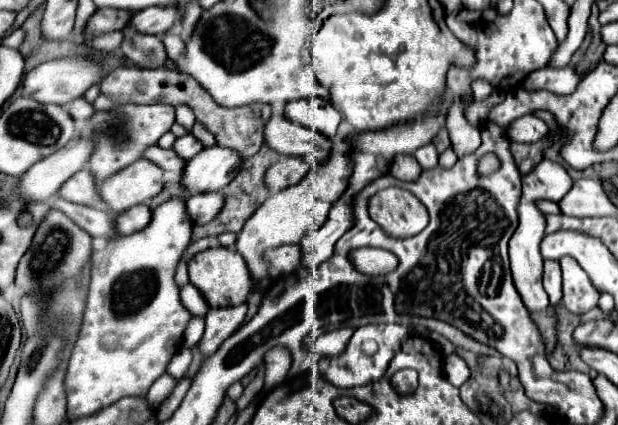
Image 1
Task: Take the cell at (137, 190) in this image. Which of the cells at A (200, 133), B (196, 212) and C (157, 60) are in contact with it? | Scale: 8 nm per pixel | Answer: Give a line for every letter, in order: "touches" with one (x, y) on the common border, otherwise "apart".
A: apart
B: apart
C: apart

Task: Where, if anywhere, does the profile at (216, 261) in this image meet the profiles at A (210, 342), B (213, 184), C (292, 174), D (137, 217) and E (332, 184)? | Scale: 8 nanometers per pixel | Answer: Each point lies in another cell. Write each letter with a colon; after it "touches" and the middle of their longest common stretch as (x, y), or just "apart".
A: touches (227, 307)
B: apart
C: apart
D: apart
E: touches (246, 265)

